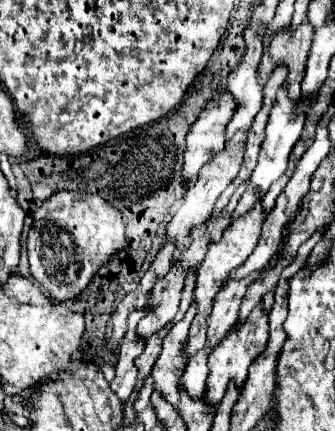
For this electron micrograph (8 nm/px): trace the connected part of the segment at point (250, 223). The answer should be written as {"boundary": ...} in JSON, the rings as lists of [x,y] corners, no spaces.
{"boundary":[[[258,198],[256,206],[252,206],[252,210],[248,210],[248,214],[244,214],[244,218],[238,218],[238,220],[234,220],[228,226],[228,230],[224,232],[222,240],[210,242],[206,258],[200,264],[198,276],[196,276],[194,296],[196,296],[196,304],[198,304],[198,314],[196,314],[194,322],[192,322],[190,338],[188,338],[188,344],[186,344],[186,356],[188,358],[192,354],[196,354],[196,350],[200,350],[206,344],[206,328],[208,328],[208,314],[212,312],[212,302],[214,302],[216,294],[224,288],[224,282],[230,276],[230,272],[236,270],[238,266],[242,266],[248,260],[248,256],[252,254],[252,250],[256,248],[256,242],[260,238],[260,228],[262,228],[264,218],[266,218],[266,214],[264,214],[264,208],[260,206],[260,198]]]}

